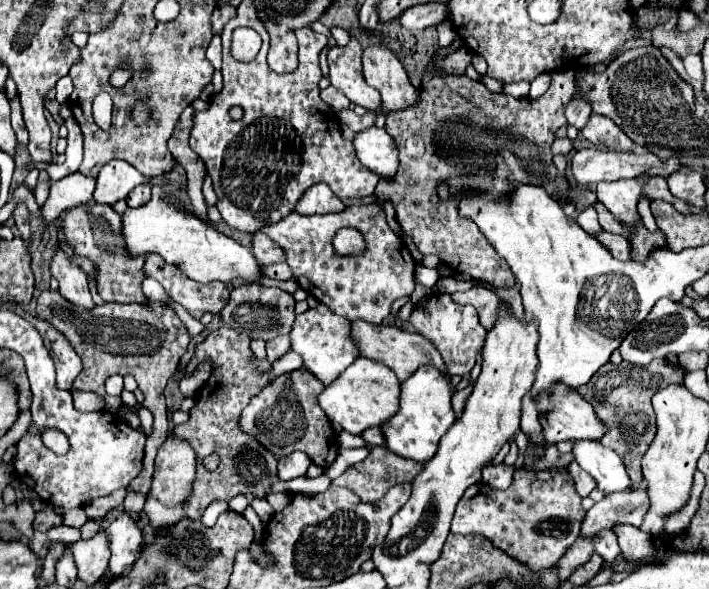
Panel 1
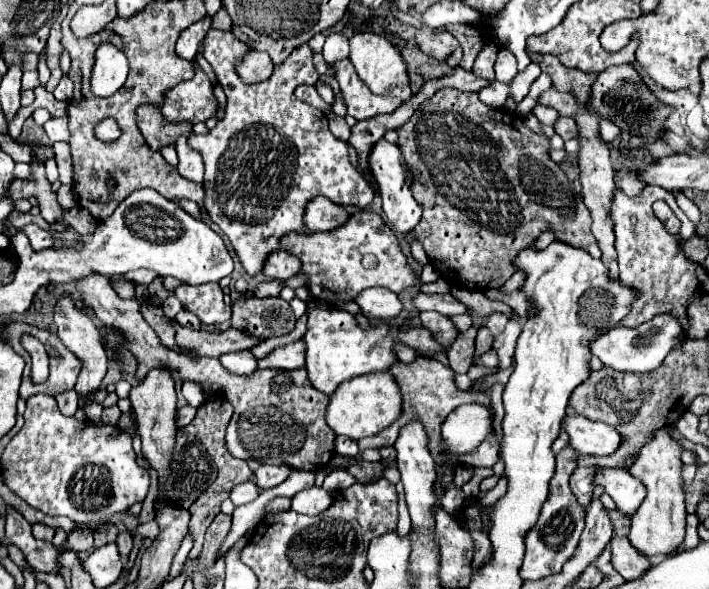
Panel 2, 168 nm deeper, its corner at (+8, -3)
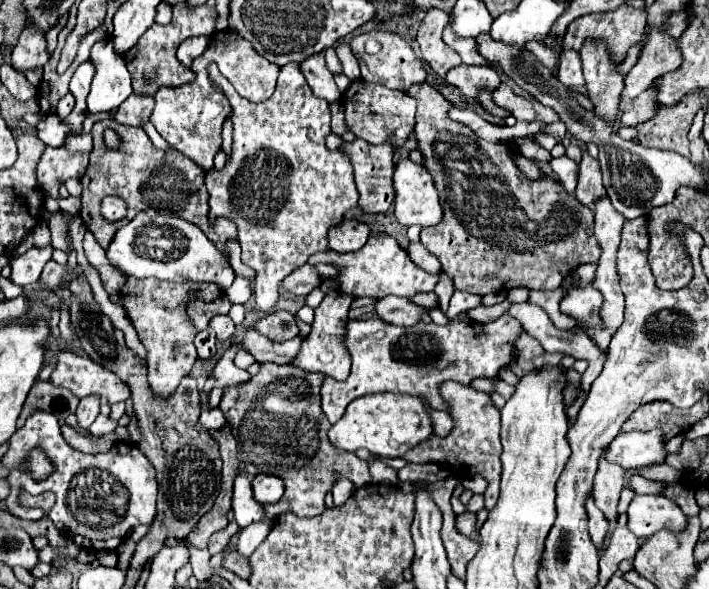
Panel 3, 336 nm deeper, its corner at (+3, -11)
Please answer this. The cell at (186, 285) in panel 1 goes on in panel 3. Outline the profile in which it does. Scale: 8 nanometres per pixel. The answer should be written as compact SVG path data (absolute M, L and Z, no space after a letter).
M214 315L208 321L208 329L214 329L218 339L228 339L234 335L234 321L228 315Z

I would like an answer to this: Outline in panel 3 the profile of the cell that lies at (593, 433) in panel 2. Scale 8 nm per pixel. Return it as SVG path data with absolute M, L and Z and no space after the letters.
M632 431L632 433L620 433L614 437L610 445L604 447L604 457L610 459L610 463L616 463L624 469L632 467L646 467L652 463L662 463L666 457L664 451L664 439L660 435L662 431Z

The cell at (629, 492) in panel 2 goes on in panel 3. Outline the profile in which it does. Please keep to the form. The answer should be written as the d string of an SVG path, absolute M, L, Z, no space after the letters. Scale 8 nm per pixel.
M636 495L626 513L628 529L642 539L648 539L658 529L682 531L688 523L682 509L664 495Z

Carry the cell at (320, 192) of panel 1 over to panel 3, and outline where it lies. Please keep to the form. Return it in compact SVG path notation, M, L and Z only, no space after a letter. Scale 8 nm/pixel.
M342 219L340 225L328 231L328 245L332 251L338 251L338 253L358 251L360 247L364 247L368 235L370 235L370 227L366 223L356 219L350 219L350 221Z

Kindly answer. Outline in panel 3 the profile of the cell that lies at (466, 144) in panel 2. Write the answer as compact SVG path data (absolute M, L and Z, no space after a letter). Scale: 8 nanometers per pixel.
M428 83L412 85L408 95L418 101L416 111L416 143L424 157L424 167L430 169L434 187L444 209L442 221L434 227L422 229L420 243L442 263L442 271L454 279L460 291L486 295L496 291L510 291L514 287L528 289L558 289L564 275L580 263L598 263L600 247L592 235L594 215L574 195L570 195L556 179L542 173L540 179L528 179L516 167L516 151L510 143L486 143L468 125L452 121L448 111L452 101L442 97Z

